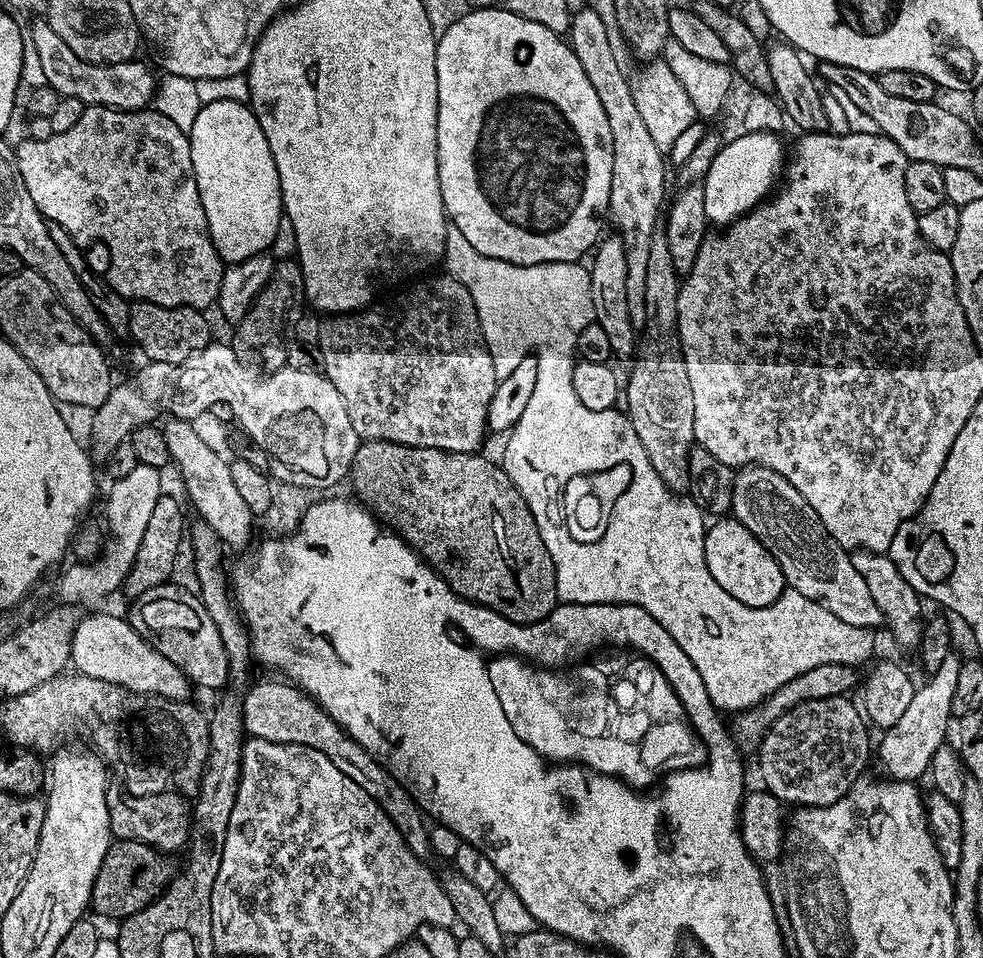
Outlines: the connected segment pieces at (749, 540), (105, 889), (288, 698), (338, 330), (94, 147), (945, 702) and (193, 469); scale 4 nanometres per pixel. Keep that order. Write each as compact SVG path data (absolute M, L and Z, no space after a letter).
M720 518L716 524L707 529L704 553L706 554L706 566L713 576L734 592L738 598L747 600L749 604L766 604L778 591L784 591L784 575L778 566L778 562L758 542L746 526L742 526L737 520L731 518Z
M117 839L102 858L102 868L94 878L91 911L100 916L109 916L115 922L123 922L154 902L163 894L174 875L174 867L167 855L138 840Z
M264 680L261 684L254 685L248 693L243 693L245 733L254 740L297 744L318 750L318 754L328 753L344 772L354 776L368 792L373 792L374 796L383 801L384 809L392 813L394 826L398 826L406 846L410 846L416 856L427 857L432 852L429 825L424 825L425 817L399 779L391 776L370 752L362 750L362 746L354 742L354 738L350 738L350 734L346 734L346 730L342 730L342 726L338 726L338 722L334 722L334 718L330 718L330 714L326 714L326 710L322 710L322 706L318 706L315 700L311 700L295 684L280 680Z
M451 274L444 276L432 276L420 278L416 284L404 296L404 332L395 332L390 325L384 324L380 316L371 316L371 311L361 310L358 312L346 312L332 314L320 328L318 343L322 350L322 362L324 363L323 375L338 390L346 410L350 414L350 422L354 430L359 434L361 441L385 440L395 444L405 444L411 448L437 448L443 452L476 452L479 444L484 440L484 432L488 428L488 407L496 393L498 377L494 370L494 362L490 358L488 348L484 345L484 335L480 333L478 322L478 310L474 310L474 298L470 298L470 290L462 286Z
M97 104L85 107L82 118L71 126L66 133L53 133L50 138L34 140L24 138L21 144L15 145L18 174L22 174L22 182L26 182L26 190L30 190L30 198L34 198L34 206L44 215L45 220L64 227L81 246L87 246L91 240L101 240L108 247L108 275L106 281L109 287L124 296L129 302L157 304L167 308L188 307L208 310L220 298L220 287L224 277L225 263L216 253L212 239L208 233L206 210L202 210L202 202L198 194L198 182L194 178L194 166L190 158L190 142L188 133L183 132L179 123L160 112L141 110L138 112L123 112L117 108L107 108Z
M953 654L947 656L942 661L939 670L931 673L927 677L928 681L917 687L914 698L910 698L910 707L902 714L902 718L898 718L898 722L894 722L894 726L890 726L881 736L880 740L880 768L885 777L889 780L911 780L919 781L919 776L924 776L929 771L931 759L937 753L938 748L946 744L950 736L950 728L948 732L948 720L953 719L952 703L954 702L954 690L958 686L958 678L960 677L961 657Z
M165 419L162 431L168 447L171 463L180 471L180 480L184 483L184 492L190 503L196 507L201 521L214 530L217 537L230 549L244 548L252 536L254 513L250 506L238 494L234 478L230 478L230 463L223 455L214 453L194 432L194 426L186 420Z

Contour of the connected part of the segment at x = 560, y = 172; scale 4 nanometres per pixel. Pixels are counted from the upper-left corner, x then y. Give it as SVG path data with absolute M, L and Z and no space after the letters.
M495 6L475 8L461 14L436 41L436 73L438 74L438 182L442 190L444 211L449 221L462 230L470 246L486 257L511 264L549 264L576 262L587 257L601 239L600 215L609 211L610 182L613 173L613 135L593 83L586 78L569 41L561 33L526 22L508 8Z

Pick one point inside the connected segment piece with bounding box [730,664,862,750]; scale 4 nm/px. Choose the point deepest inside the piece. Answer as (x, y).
(750, 727)

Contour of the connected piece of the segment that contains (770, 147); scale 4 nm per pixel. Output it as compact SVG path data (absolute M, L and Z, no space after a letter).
M744 132L732 141L725 143L718 154L710 161L710 170L703 178L704 201L706 202L706 218L716 226L727 226L739 216L745 216L752 208L757 208L769 199L770 193L777 187L786 168L786 144L774 132Z

